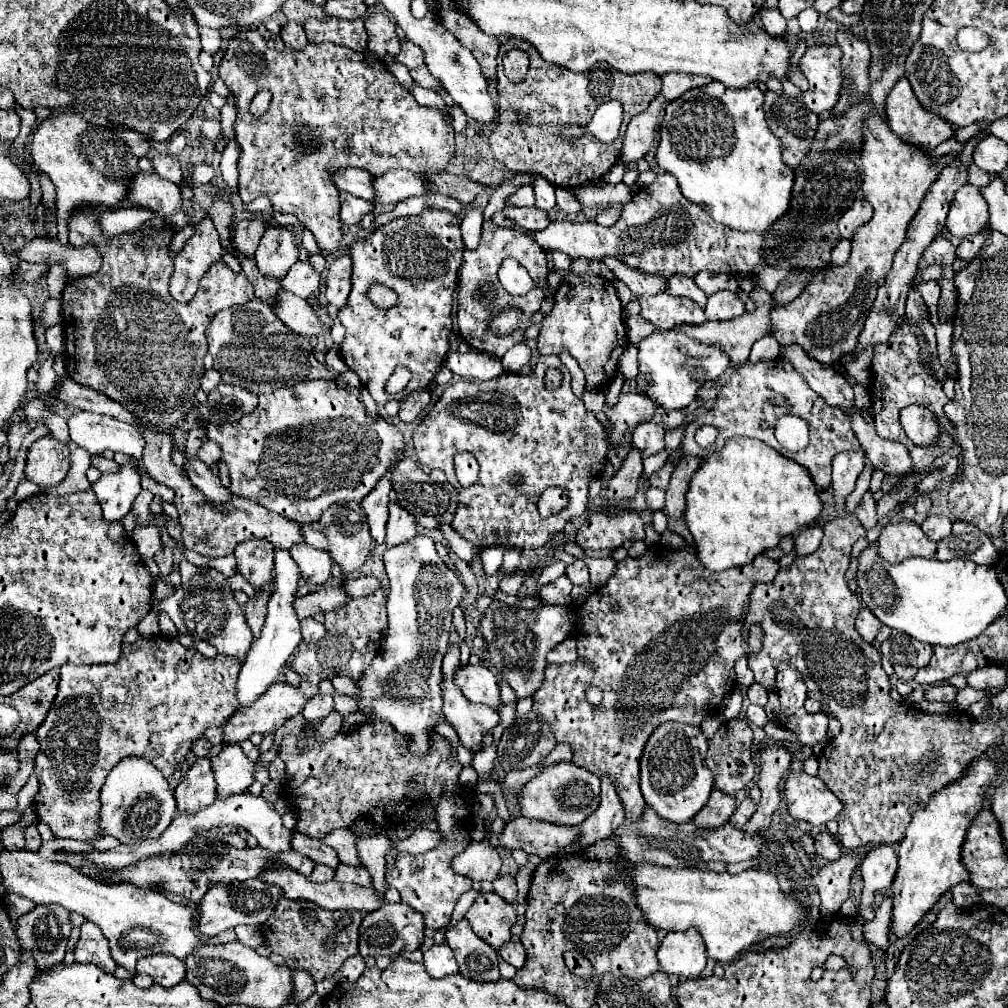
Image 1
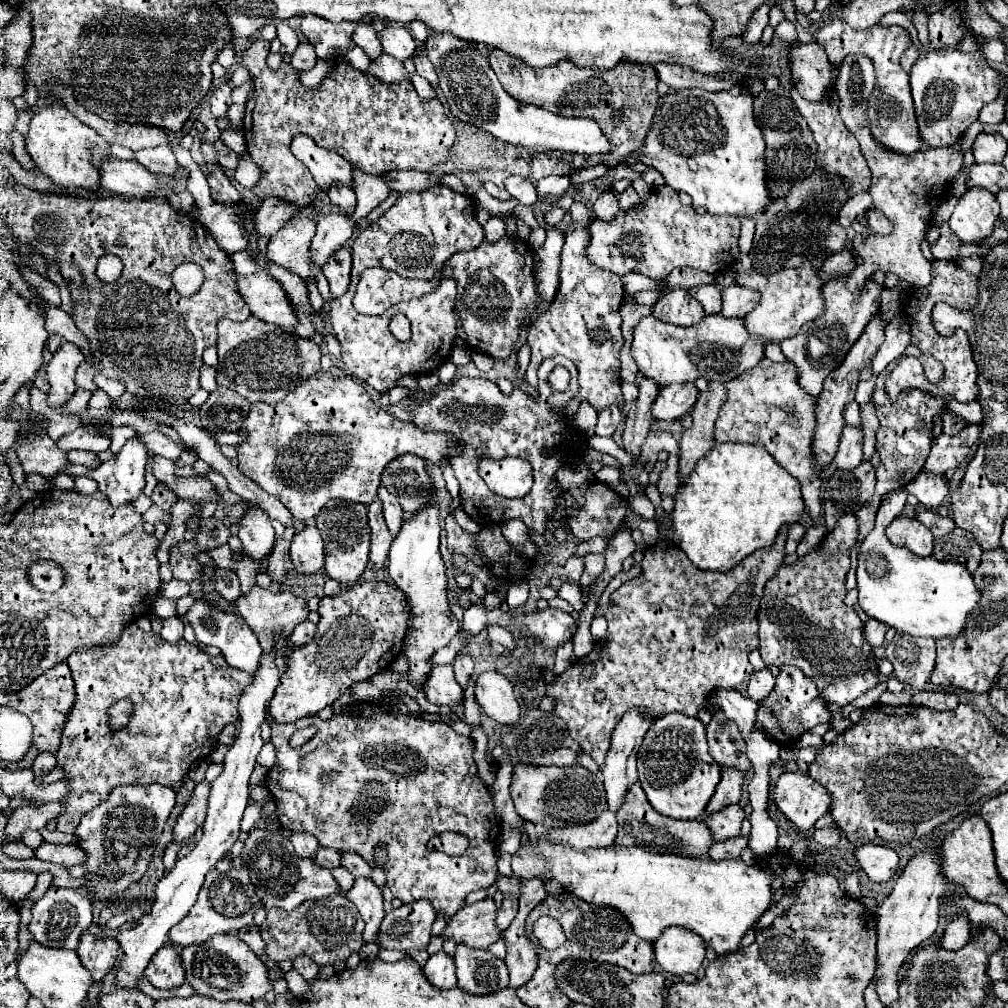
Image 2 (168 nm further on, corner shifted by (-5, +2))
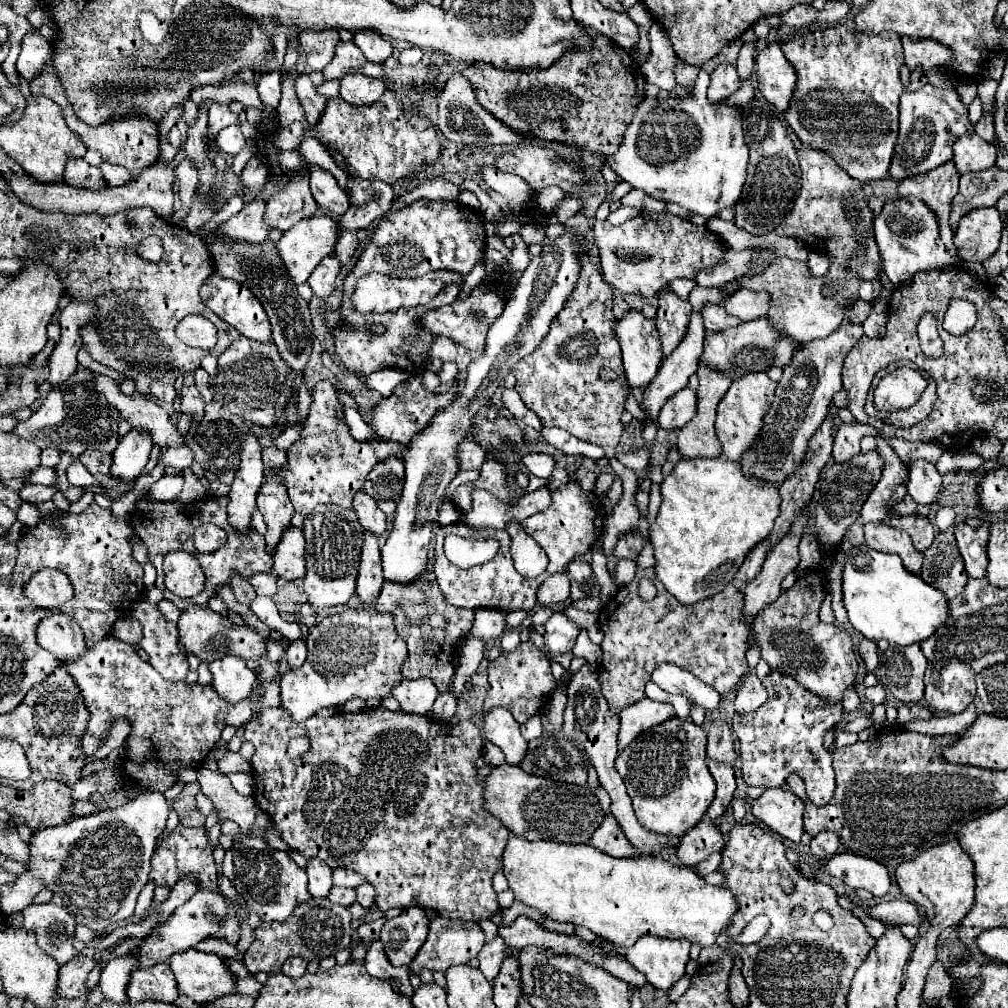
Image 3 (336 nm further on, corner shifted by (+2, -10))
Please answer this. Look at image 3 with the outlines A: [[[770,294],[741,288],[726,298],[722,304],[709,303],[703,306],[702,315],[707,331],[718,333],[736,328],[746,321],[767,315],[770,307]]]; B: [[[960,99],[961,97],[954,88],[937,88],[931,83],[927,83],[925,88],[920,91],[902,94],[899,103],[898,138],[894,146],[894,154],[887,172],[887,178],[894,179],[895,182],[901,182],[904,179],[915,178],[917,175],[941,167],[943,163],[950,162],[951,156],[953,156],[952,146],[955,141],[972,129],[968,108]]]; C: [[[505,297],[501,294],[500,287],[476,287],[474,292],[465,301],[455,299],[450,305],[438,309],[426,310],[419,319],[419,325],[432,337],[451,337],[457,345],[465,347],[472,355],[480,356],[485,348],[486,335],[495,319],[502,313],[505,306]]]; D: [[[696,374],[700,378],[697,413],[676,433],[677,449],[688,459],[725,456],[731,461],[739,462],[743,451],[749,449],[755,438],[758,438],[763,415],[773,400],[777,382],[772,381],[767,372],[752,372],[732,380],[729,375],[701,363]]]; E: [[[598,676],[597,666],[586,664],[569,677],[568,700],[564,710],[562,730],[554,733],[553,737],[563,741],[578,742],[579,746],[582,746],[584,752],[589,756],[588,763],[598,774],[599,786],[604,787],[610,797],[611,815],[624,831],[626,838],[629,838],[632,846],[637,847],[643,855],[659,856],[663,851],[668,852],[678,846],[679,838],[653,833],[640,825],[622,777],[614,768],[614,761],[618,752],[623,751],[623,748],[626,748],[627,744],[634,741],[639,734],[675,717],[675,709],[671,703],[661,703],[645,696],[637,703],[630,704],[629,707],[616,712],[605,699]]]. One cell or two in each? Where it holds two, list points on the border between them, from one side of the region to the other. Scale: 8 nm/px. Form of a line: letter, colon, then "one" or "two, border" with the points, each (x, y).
A: two, border (722, 303), (723, 307), (730, 314), (733, 314), (742, 322)
B: one
C: one
D: two, border (733, 380), (717, 404), (714, 422), (715, 434), (721, 442), (723, 455)
E: two, border (619, 712), (617, 732), (617, 748), (619, 750)

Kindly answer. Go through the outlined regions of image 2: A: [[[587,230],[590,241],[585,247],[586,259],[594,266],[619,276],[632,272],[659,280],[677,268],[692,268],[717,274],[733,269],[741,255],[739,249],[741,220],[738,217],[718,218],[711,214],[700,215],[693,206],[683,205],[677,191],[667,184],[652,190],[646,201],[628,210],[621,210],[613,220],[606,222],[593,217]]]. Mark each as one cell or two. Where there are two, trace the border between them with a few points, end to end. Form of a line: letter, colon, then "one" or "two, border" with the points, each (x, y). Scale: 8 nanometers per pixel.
A: one

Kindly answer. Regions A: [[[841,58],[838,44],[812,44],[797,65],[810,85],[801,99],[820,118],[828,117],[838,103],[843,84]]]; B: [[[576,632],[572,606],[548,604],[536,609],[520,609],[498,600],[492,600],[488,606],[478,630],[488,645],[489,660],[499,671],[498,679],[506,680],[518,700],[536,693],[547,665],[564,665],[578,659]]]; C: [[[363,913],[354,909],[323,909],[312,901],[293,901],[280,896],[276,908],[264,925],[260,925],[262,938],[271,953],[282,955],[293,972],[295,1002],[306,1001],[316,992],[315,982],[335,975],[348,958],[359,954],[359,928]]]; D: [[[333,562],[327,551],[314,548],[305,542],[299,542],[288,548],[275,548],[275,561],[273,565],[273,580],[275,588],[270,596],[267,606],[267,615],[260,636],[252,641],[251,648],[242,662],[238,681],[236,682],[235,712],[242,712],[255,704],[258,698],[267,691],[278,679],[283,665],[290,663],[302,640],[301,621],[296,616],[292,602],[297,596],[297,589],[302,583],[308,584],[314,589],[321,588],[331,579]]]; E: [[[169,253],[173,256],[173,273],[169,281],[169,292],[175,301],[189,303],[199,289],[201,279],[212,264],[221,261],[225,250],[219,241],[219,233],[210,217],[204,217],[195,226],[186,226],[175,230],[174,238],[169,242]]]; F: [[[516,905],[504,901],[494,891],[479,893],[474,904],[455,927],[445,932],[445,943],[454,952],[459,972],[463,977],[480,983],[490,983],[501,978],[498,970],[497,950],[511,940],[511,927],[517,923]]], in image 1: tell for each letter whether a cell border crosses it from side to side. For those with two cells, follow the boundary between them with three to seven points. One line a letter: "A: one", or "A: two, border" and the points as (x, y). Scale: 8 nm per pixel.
A: one
B: two, border (575, 635), (573, 634), (562, 640), (546, 655), (545, 662), (547, 664)
C: two, border (293, 972), (297, 968), (301, 968), (309, 974), (314, 982)
D: two, border (287, 550), (299, 570), (301, 580)
E: two, border (195, 226), (193, 233), (174, 257)
F: two, border (464, 917), (469, 926), (496, 950)

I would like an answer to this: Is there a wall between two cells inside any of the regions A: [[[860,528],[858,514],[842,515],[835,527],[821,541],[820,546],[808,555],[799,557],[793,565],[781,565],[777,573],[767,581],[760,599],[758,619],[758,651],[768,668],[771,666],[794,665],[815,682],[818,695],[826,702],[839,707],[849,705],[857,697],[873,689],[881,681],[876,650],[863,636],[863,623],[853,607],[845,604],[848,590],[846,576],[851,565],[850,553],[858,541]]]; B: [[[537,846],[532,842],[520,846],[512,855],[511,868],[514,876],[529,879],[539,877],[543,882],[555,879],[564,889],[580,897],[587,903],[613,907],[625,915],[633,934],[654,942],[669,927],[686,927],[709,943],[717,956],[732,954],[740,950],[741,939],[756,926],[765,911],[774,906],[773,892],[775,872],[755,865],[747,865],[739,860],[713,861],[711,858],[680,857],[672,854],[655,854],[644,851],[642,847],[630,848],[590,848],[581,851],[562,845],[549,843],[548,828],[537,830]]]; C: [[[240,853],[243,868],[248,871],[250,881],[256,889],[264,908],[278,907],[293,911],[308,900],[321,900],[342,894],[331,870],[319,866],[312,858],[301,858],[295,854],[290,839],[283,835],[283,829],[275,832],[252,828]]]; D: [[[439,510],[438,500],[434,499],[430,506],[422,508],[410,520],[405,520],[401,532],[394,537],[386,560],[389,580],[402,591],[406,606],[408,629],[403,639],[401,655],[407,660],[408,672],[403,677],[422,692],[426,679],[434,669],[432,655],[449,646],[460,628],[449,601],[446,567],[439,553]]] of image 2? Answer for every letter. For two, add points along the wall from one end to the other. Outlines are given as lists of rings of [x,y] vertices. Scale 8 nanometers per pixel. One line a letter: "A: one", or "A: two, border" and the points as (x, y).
A: one
B: one
C: one
D: one

